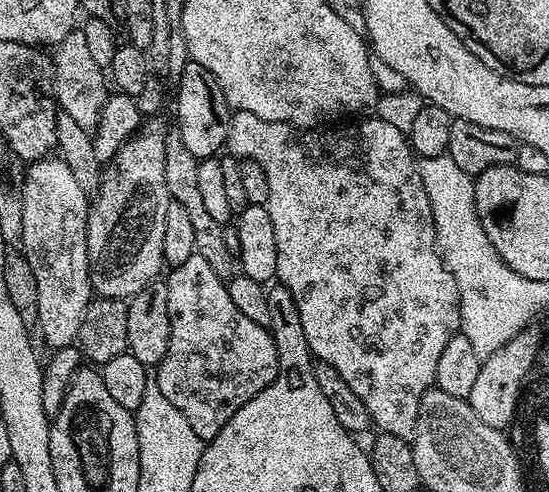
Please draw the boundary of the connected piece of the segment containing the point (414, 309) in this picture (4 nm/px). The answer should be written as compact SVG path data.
M235 111L232 112L229 123L226 148L230 156L236 159L261 163L265 171L265 179L269 179L269 199L266 206L269 219L273 219L273 232L277 238L275 275L278 284L284 285L297 303L303 328L302 340L309 343L312 354L318 360L329 363L329 367L336 369L341 379L349 383L349 388L360 397L361 403L365 403L365 409L369 411L376 430L397 435L397 439L405 439L410 443L415 437L421 395L425 395L425 391L435 385L437 359L441 359L441 351L445 351L445 343L449 343L449 339L460 332L460 328L457 283L449 267L445 267L443 256L439 253L439 245L435 242L433 211L429 207L429 195L425 195L423 175L416 168L417 158L411 152L411 144L407 142L406 132L402 128L398 129L391 121L382 121L379 115L368 116L358 123L343 123L338 127L298 129L289 123L257 119L253 111Z

